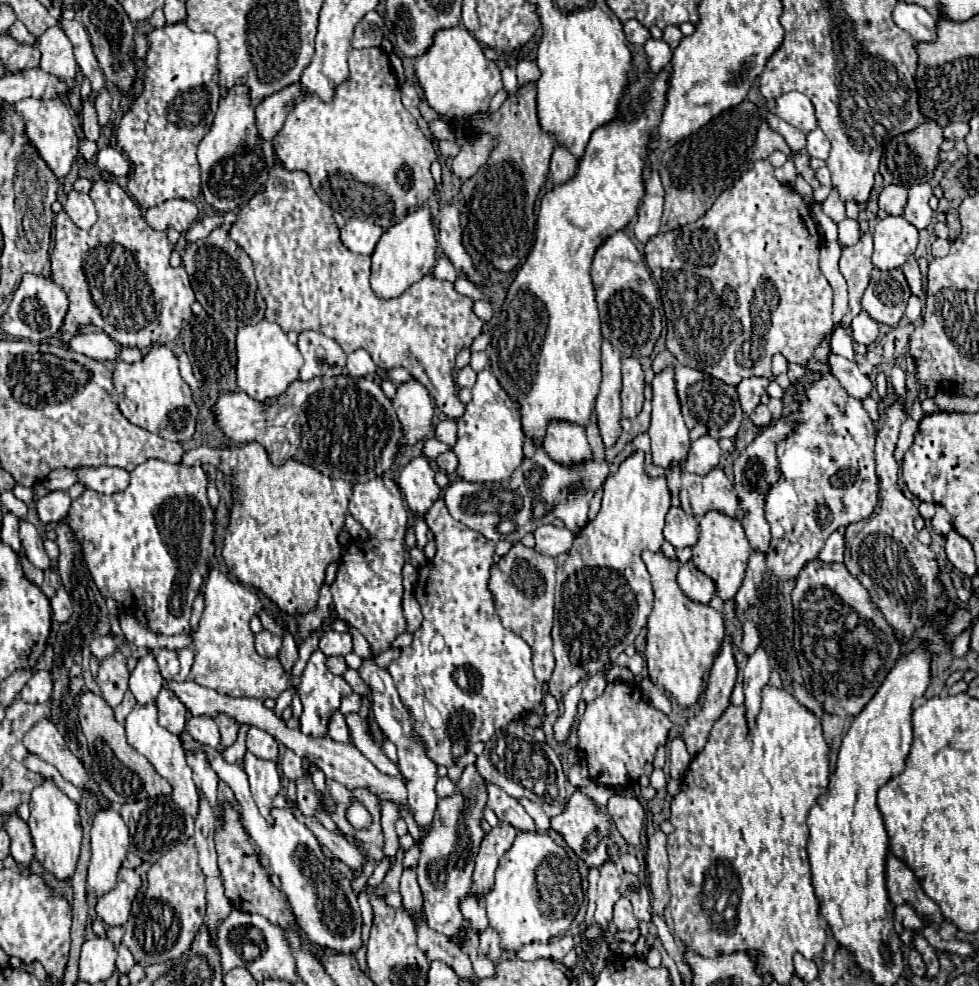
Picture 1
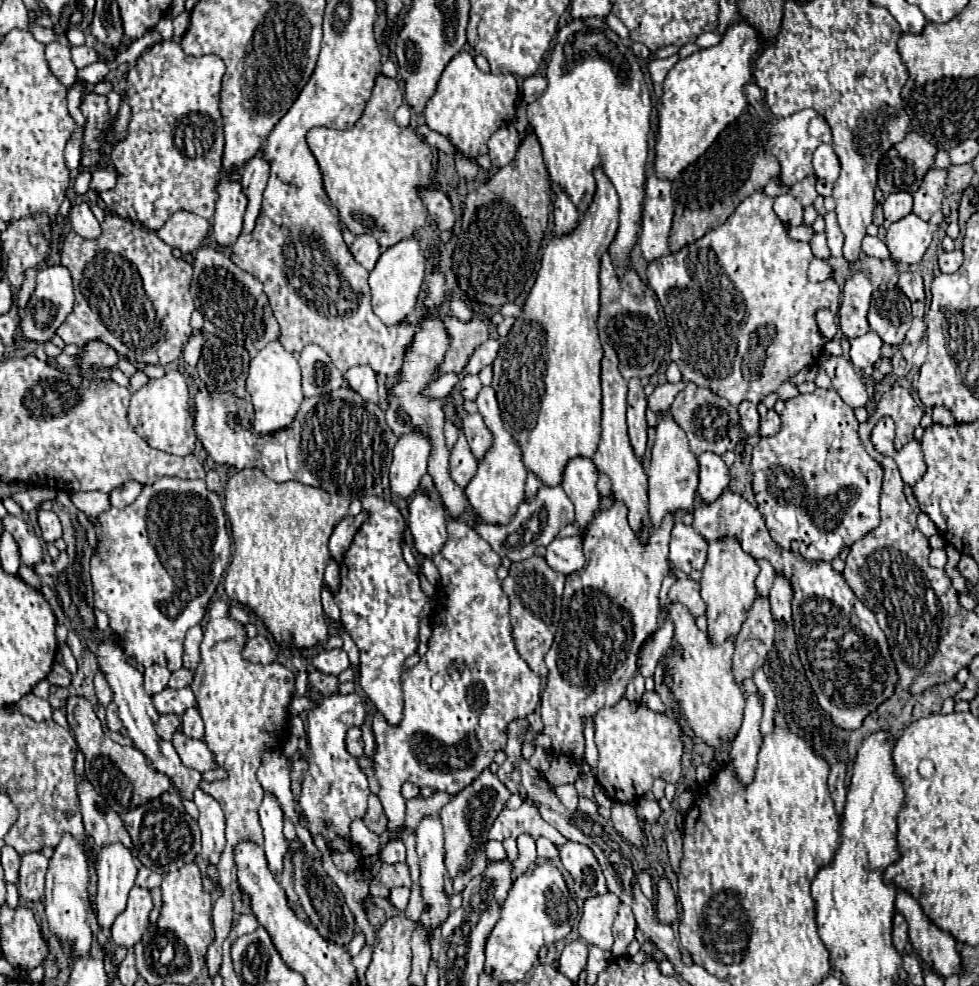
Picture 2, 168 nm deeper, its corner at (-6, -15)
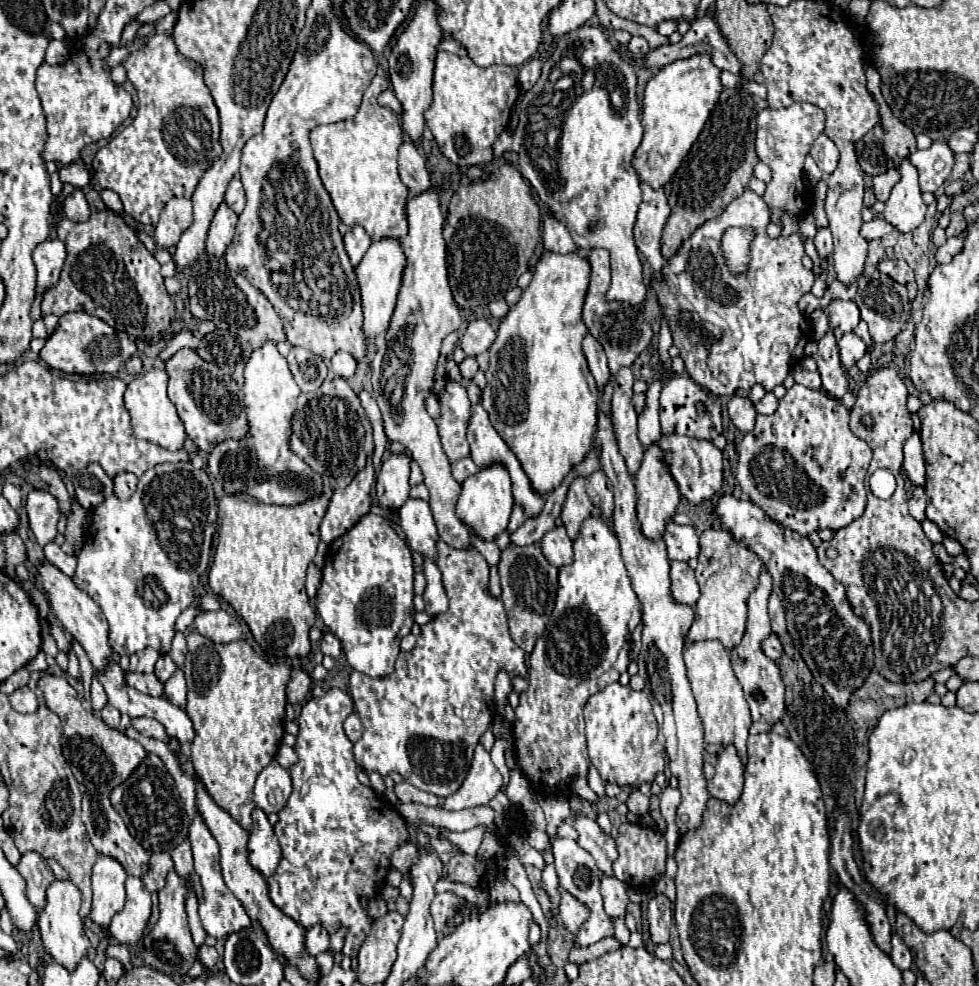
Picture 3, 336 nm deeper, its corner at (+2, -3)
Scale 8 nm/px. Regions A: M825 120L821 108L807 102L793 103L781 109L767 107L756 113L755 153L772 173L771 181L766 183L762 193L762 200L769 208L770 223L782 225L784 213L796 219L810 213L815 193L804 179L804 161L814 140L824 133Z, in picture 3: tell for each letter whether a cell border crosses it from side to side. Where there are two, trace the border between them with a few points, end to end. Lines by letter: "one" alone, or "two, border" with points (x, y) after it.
A: one

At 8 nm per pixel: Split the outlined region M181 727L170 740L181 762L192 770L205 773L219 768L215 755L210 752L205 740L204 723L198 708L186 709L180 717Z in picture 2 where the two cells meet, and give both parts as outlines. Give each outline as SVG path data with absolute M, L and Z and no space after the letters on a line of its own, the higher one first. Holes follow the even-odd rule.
M198 708L186 709L185 714L180 717L182 732L185 736L193 738L193 740L205 740L204 723Z
M182 729L177 730L170 741L181 762L192 770L205 773L220 767L215 761L215 755L207 747L207 743L185 736Z

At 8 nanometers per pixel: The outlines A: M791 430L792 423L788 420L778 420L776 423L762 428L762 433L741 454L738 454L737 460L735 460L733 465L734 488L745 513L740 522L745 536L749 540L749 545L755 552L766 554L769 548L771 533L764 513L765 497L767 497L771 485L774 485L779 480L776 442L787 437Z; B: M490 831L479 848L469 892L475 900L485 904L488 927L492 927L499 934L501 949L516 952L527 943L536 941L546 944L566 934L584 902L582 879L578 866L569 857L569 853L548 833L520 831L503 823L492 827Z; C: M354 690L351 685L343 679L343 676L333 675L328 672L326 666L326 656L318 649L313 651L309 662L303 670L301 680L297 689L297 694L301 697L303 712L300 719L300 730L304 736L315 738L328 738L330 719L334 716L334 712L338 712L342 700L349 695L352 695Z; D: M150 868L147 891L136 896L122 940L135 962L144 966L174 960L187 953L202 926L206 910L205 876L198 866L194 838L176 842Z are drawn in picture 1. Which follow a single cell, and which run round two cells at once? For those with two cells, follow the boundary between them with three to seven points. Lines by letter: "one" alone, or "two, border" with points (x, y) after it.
A: one
B: two, border (518, 830), (512, 845), (500, 857), (497, 863), (493, 887), (485, 896), (483, 902)
C: one
D: one

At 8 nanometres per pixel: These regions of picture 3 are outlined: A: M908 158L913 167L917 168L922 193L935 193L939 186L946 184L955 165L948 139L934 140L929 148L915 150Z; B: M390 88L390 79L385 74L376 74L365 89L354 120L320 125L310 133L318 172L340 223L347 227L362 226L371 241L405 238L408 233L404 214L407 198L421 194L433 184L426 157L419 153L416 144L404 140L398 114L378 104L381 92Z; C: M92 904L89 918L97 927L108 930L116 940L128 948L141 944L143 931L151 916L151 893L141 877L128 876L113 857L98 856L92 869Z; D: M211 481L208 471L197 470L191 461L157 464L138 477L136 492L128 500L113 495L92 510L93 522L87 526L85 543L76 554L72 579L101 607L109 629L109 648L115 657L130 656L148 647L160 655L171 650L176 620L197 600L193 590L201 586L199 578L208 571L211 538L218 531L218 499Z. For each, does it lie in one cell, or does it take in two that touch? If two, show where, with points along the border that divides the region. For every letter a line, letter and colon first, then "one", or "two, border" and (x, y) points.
A: one
B: two, border (404, 140), (397, 151), (397, 173), (409, 194)
C: two, border (128, 876), (124, 881), (124, 905), (110, 920), (108, 929)
D: one

